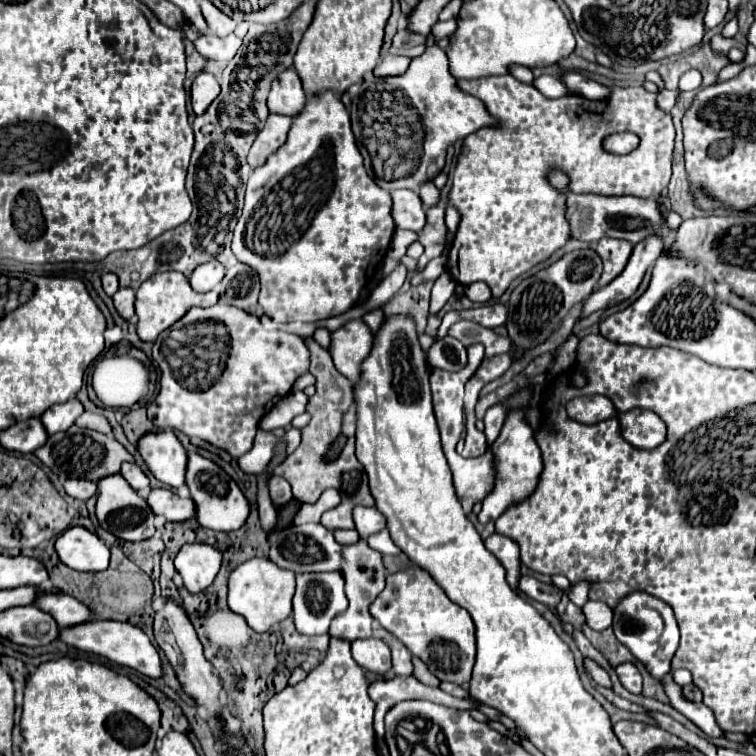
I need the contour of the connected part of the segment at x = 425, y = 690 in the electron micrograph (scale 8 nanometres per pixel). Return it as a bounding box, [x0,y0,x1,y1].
[369,676,473,740]

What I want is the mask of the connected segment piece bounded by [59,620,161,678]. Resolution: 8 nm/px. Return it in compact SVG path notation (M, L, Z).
M87 620L77 626L59 628L59 640L73 646L73 648L99 654L111 662L121 664L121 666L129 666L129 668L133 668L141 674L147 674L151 678L161 676L161 660L159 660L155 646L145 636L145 632L133 624L117 622L117 620Z

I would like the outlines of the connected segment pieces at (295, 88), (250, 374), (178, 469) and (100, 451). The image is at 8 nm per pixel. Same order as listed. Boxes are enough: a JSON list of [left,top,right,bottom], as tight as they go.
[[267,66,307,116],[147,302,309,458],[137,430,187,488],[35,412,133,482]]

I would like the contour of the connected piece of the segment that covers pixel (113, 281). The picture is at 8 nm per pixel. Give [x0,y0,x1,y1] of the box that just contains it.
[101,272,119,296]

